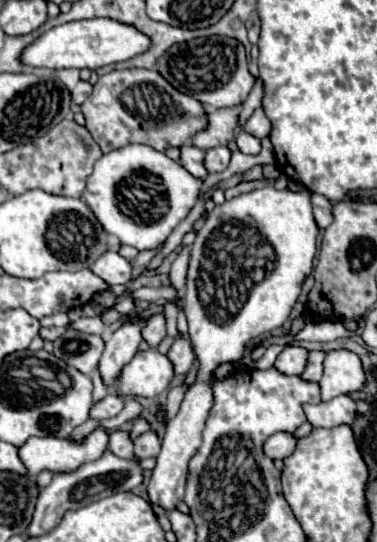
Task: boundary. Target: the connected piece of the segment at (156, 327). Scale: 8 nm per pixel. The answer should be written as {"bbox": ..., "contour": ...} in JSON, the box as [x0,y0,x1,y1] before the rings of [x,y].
{"bbox":[142,311,166,349],"contour":[[[164,311],[150,317],[148,325],[142,329],[142,335],[144,335],[144,339],[148,341],[148,345],[152,349],[158,347],[158,343],[166,337],[166,317],[164,317]]]}

